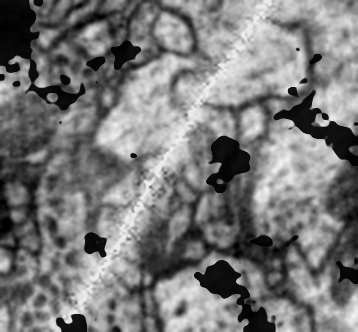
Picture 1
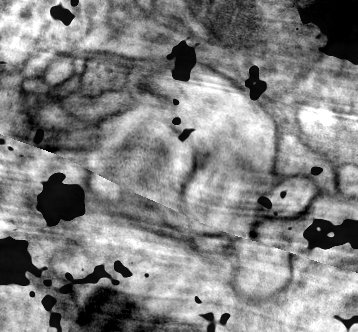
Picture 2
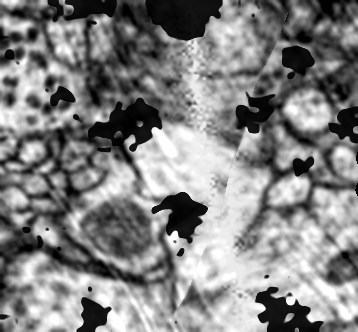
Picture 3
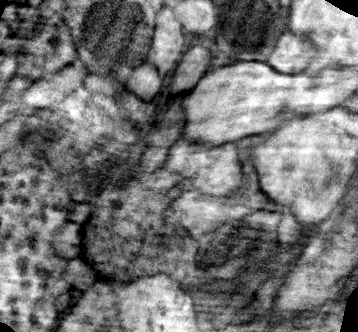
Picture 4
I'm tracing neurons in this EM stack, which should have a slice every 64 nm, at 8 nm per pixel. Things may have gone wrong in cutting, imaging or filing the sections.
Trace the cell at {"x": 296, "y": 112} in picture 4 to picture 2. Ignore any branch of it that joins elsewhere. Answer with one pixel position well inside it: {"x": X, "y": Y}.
{"x": 212, "y": 108}

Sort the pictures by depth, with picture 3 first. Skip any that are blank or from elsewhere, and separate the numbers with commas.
3, 2, 1, 4

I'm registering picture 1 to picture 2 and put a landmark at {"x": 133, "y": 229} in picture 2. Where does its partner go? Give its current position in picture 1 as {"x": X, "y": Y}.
{"x": 251, "y": 200}

